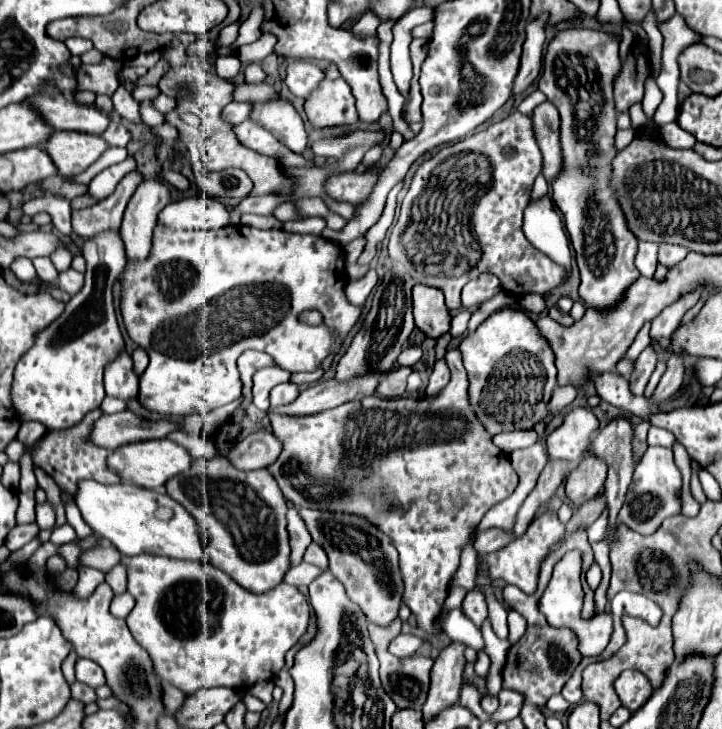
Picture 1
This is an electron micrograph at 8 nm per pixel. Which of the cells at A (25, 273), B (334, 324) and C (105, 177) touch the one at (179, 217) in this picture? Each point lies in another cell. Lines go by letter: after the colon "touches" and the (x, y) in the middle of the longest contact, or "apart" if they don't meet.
A: apart
B: touches (180, 228)
C: apart

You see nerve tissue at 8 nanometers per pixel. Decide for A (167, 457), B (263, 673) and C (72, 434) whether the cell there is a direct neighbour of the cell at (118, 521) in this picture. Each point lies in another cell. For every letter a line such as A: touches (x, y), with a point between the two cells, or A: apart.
A: touches (140, 485)
B: touches (161, 555)
C: touches (95, 480)

